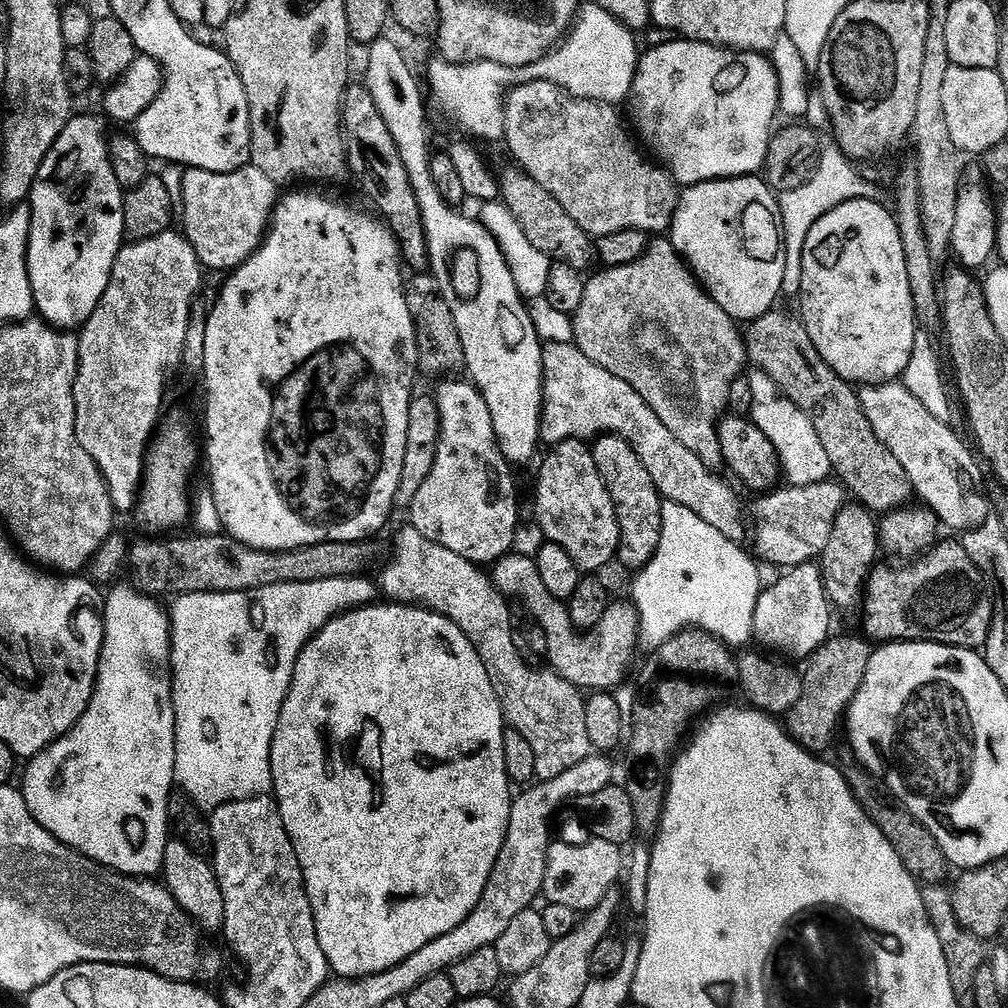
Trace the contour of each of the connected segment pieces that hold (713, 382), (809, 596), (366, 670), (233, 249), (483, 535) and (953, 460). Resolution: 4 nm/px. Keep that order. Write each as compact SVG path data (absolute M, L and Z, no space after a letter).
M656 238L634 262L600 270L593 280L585 283L582 306L578 306L570 318L572 340L597 367L606 369L621 383L626 383L631 391L640 393L651 412L682 446L686 446L686 450L694 450L708 468L720 470L725 463L715 427L729 403L732 383L745 371L746 349L741 333L736 333L732 317L718 310L718 302L712 300L710 326L714 340L702 344L698 350L700 354L688 354L688 344L684 348L684 271L687 268L671 239Z
M819 563L798 564L788 570L793 572L786 573L777 584L769 588L767 585L761 591L754 610L754 640L757 645L761 644L761 649L769 648L764 649L769 653L809 658L830 639L834 609L828 602Z
M372 602L367 606L340 613L328 621L322 631L317 632L304 645L303 650L300 651L298 662L294 666L292 685L280 711L276 733L272 739L272 792L276 805L280 807L280 817L286 826L286 834L294 846L300 869L304 875L304 888L308 891L308 901L312 907L312 917L316 923L316 937L322 946L322 954L326 954L329 969L340 978L373 976L379 972L390 970L394 966L398 966L398 962L410 958L410 954L422 950L422 946L426 946L426 942L434 942L434 938L442 938L442 934L450 934L450 930L458 927L471 914L474 906L478 906L478 902L482 898L482 890L486 890L486 882L494 870L494 862L498 862L498 854L504 845L514 799L514 788L508 779L508 771L506 770L506 750L504 749L506 721L500 700L495 696L494 686L490 682L490 674L486 674L486 666L479 654L476 653L476 647L470 643L466 634L462 634L462 630L457 624L450 622L444 616L439 616L437 612L430 612L426 608L399 602L376 603Z
M251 162L233 172L189 168L183 175L182 232L192 243L196 259L205 269L217 268L221 274L237 268L260 247L260 241L270 223L274 196L260 185L269 183L268 176L262 174L262 170L258 170Z
M456 378L441 379L434 392L439 416L436 457L429 476L414 496L410 524L430 542L454 550L472 564L490 566L511 553L516 540L520 512L516 509L513 469L500 455L490 410L476 385L467 379L452 379Z
M896 380L866 384L857 393L864 417L871 424L875 436L894 454L894 458L902 466L903 472L906 473L909 482L912 484L913 493L918 498L920 496L923 499L921 501L935 513L941 525L944 525L947 529L950 527L954 530L960 530L959 532L971 529L979 525L985 519L986 514L985 511L982 512L978 509L982 504L981 498L966 488L963 480L964 468L962 465L966 462L968 452L957 434L950 428L951 425L934 418L916 396L913 396L912 400L892 400L892 396L911 395L912 392L903 383Z

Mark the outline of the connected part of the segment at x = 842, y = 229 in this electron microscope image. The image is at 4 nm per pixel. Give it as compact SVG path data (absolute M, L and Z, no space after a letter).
M863 199L847 201L837 208L830 209L810 230L809 236L806 238L804 253L798 257L798 264L800 264L800 309L798 309L798 315L804 322L806 334L810 334L810 342L814 342L821 358L842 379L856 386L863 385L865 382L880 382L885 378L903 374L907 370L907 363L910 362L911 352L914 350L915 336L918 331L918 317L912 291L910 290L910 274L908 273L906 250L902 242L900 226L895 215L889 209L887 212L884 208L886 207L883 203Z

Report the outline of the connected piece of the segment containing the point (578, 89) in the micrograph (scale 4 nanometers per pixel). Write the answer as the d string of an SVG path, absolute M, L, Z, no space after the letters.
M595 2L589 3L589 8L581 7L578 15L564 39L552 51L547 52L538 62L528 65L526 76L528 80L549 80L559 88L577 96L580 100L597 100L603 104L623 105L632 95L632 83L636 77L638 51L634 32L626 24L620 23L611 16L605 8L600 8Z

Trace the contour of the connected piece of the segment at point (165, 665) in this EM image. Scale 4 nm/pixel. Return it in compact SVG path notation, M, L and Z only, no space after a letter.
M129 586L129 588L115 588L111 589L113 592L109 594L104 608L102 604L104 645L100 651L100 665L96 675L96 685L92 691L92 700L86 706L82 718L78 718L78 722L65 736L58 737L49 748L43 748L38 755L27 761L28 769L24 772L22 791L30 814L51 836L58 838L67 848L80 853L87 860L93 860L101 868L110 868L114 872L119 872L121 876L156 878L161 875L164 867L164 855L170 839L170 833L168 833L168 824L170 825L168 801L174 795L174 785L176 784L176 715L172 705L172 669L170 667L172 625L169 613L165 609L163 612L156 605L159 603L153 597L145 596L143 592L132 586Z

